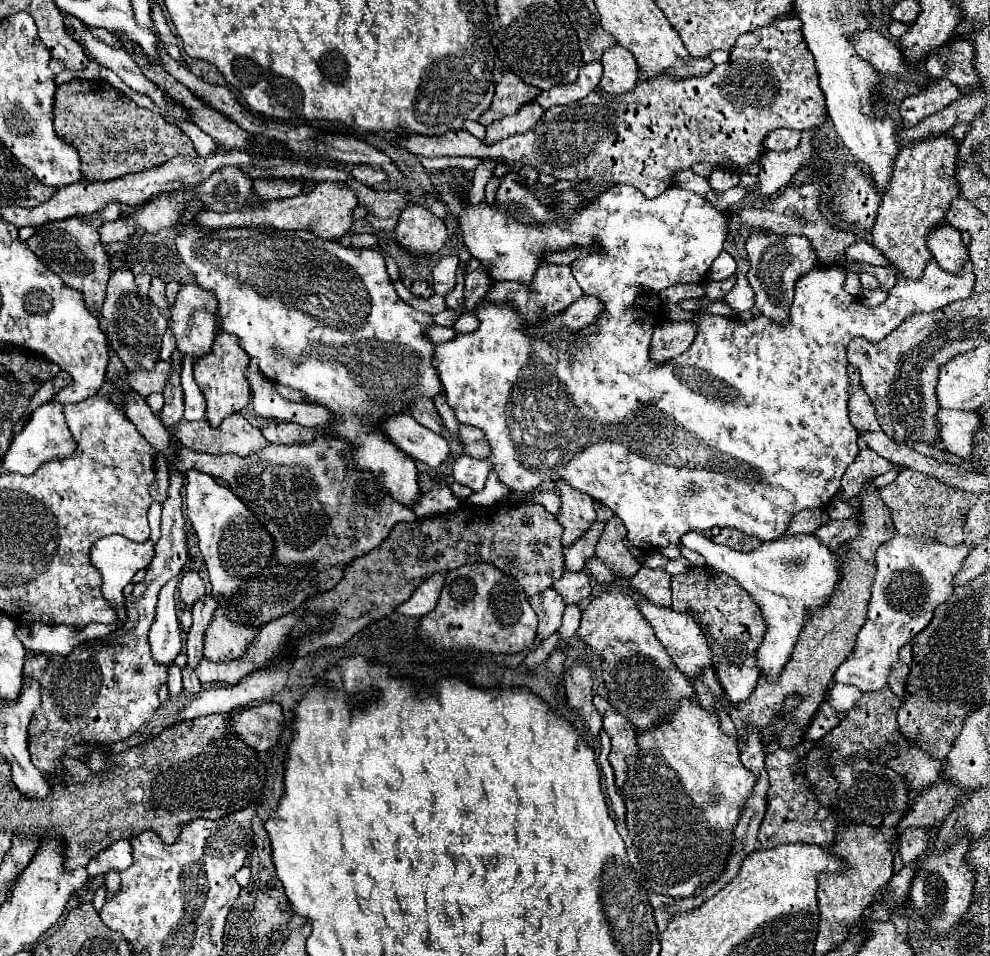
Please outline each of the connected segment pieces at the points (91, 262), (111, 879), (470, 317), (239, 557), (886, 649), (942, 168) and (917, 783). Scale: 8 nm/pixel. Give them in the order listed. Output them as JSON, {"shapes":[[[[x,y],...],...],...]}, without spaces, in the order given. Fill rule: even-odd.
{"shapes":[[[[111,202],[103,210],[91,214],[91,216],[71,216],[59,222],[47,222],[27,240],[27,246],[35,252],[35,256],[61,280],[75,290],[81,290],[85,294],[85,302],[91,308],[93,314],[99,316],[101,304],[105,300],[105,288],[107,280],[111,276],[109,256],[99,240],[99,226],[109,220],[117,220],[121,214],[121,204]]],[[[111,870],[111,872],[107,872],[107,874],[105,874],[105,888],[107,888],[107,894],[111,894],[111,896],[115,896],[115,894],[119,892],[119,888],[121,888],[119,872]]],[[[475,308],[467,314],[461,314],[453,324],[453,330],[459,332],[459,334],[465,334],[465,332],[471,332],[471,330],[477,330],[477,328],[479,328],[479,318],[475,314]]],[[[189,470],[185,472],[185,480],[187,516],[199,538],[199,550],[211,578],[213,596],[227,600],[231,594],[235,594],[235,590],[239,590],[239,582],[243,582],[243,578],[255,578],[255,574],[267,566],[267,562],[273,562],[273,538],[253,512],[211,474]]],[[[895,532],[895,536],[885,542],[877,550],[877,572],[873,580],[873,596],[869,602],[869,614],[863,624],[863,628],[857,634],[853,654],[837,668],[835,680],[843,684],[853,684],[861,688],[863,692],[877,692],[883,686],[889,684],[889,670],[899,662],[899,650],[909,644],[921,630],[927,628],[927,624],[933,618],[933,610],[945,602],[953,590],[955,590],[955,574],[961,570],[963,560],[969,553],[969,547],[964,545],[945,546],[937,540],[937,536],[907,536],[901,532]]],[[[943,132],[939,138],[907,142],[901,146],[899,158],[895,160],[897,168],[893,170],[889,192],[883,196],[871,234],[875,248],[881,250],[885,258],[907,278],[919,278],[923,274],[925,264],[933,258],[927,246],[929,232],[947,224],[947,210],[951,208],[951,202],[961,194],[959,180],[955,178],[957,158],[959,140]]],[[[911,742],[909,752],[901,752],[899,758],[889,760],[889,766],[897,772],[903,774],[909,782],[909,790],[915,788],[929,788],[939,780],[941,772],[941,760],[931,760],[917,744]]]]}

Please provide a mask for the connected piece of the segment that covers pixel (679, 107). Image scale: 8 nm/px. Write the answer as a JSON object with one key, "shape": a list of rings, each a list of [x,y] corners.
{"shape":[[[779,18],[777,22],[769,24],[769,26],[763,26],[763,28],[757,28],[753,32],[747,32],[743,36],[739,36],[733,52],[729,54],[729,60],[725,64],[719,64],[715,66],[709,74],[705,76],[693,76],[693,78],[685,78],[685,80],[675,80],[671,76],[655,76],[651,80],[641,80],[637,82],[635,90],[629,90],[627,94],[603,94],[603,90],[595,90],[591,92],[587,98],[579,100],[579,102],[573,102],[573,104],[565,104],[565,106],[551,106],[549,110],[543,112],[541,120],[527,132],[523,134],[515,134],[515,136],[509,136],[505,140],[499,140],[499,142],[493,142],[493,144],[485,144],[481,142],[479,138],[475,138],[473,134],[469,134],[467,130],[451,130],[443,136],[421,136],[421,134],[409,134],[409,136],[401,136],[399,140],[399,146],[403,146],[405,150],[409,150],[411,154],[421,154],[421,156],[477,156],[477,158],[491,158],[491,160],[503,160],[503,162],[521,162],[521,164],[527,164],[531,168],[535,168],[537,172],[541,174],[551,174],[555,176],[557,180],[571,180],[577,184],[579,190],[595,190],[595,188],[611,188],[611,186],[617,186],[617,184],[631,184],[635,186],[637,190],[641,190],[647,198],[655,198],[659,196],[661,192],[665,192],[669,186],[673,186],[673,176],[679,172],[679,170],[689,170],[695,162],[707,162],[707,164],[713,164],[713,166],[735,166],[739,168],[741,172],[749,172],[749,174],[757,174],[759,172],[759,156],[763,154],[763,138],[771,132],[771,130],[777,130],[777,128],[791,128],[791,130],[805,130],[805,128],[815,128],[815,126],[821,126],[829,120],[829,114],[827,114],[827,104],[825,104],[825,96],[819,88],[819,80],[817,80],[817,70],[815,70],[815,64],[813,64],[813,56],[811,52],[807,50],[805,46],[805,40],[801,36],[801,22],[799,18]]]}

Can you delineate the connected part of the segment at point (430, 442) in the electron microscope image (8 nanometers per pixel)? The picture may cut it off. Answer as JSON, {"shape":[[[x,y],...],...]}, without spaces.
{"shape":[[[399,414],[381,422],[381,428],[387,430],[387,436],[403,448],[413,458],[425,462],[427,466],[439,466],[449,454],[449,442],[431,432],[429,428],[417,424],[411,416]]]}

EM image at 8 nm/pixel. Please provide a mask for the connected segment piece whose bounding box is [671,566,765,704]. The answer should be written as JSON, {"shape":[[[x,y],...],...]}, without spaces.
{"shape":[[[709,566],[689,568],[685,574],[673,576],[671,588],[673,588],[673,610],[681,612],[681,614],[691,614],[691,618],[695,618],[697,624],[701,624],[703,628],[709,630],[709,644],[711,644],[714,659],[717,659],[718,663],[721,662],[717,665],[716,671],[727,698],[733,704],[745,702],[751,696],[751,692],[755,690],[757,680],[759,680],[759,672],[755,670],[755,648],[759,646],[759,642],[765,634],[765,622],[759,614],[759,608],[755,606],[751,596],[745,594],[743,588],[739,588],[739,584],[733,578],[729,578],[727,574],[719,574],[717,570],[711,570]]]}

